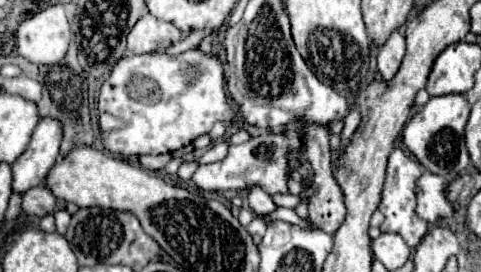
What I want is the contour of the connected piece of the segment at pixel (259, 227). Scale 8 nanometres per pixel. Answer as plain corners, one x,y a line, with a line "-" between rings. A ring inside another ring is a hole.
254,217
254,219
252,219
252,223
248,225
248,233
252,235
252,239
254,239
254,243
256,243
256,245
262,241
264,231
266,231
266,221
264,221
262,217

